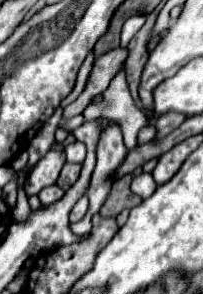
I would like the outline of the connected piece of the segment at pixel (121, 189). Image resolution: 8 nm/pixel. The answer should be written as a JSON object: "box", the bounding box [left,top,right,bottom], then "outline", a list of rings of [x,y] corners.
{"box":[99,173,141,217],"outline":[[[135,173],[125,175],[125,177],[121,177],[121,179],[117,179],[113,183],[113,191],[109,193],[107,203],[99,211],[103,217],[117,217],[123,209],[131,209],[131,207],[135,207],[135,205],[141,203],[141,199],[137,195],[133,195],[131,189],[129,189],[133,175]]]}

